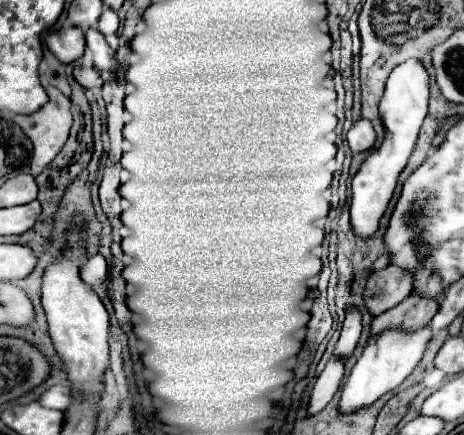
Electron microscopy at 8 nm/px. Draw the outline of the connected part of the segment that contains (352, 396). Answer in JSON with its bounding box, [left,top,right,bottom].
[339,328,429,414]

